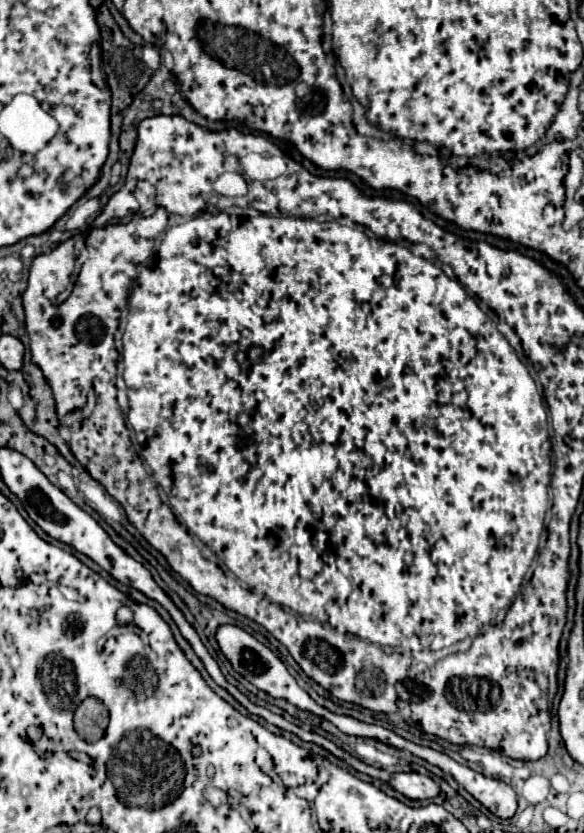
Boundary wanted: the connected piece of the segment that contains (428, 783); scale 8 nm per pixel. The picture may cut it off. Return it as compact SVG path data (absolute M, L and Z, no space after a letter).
M401 772L401 774L389 774L387 782L401 792L403 796L411 800L433 800L439 794L439 784L423 774L417 772Z

